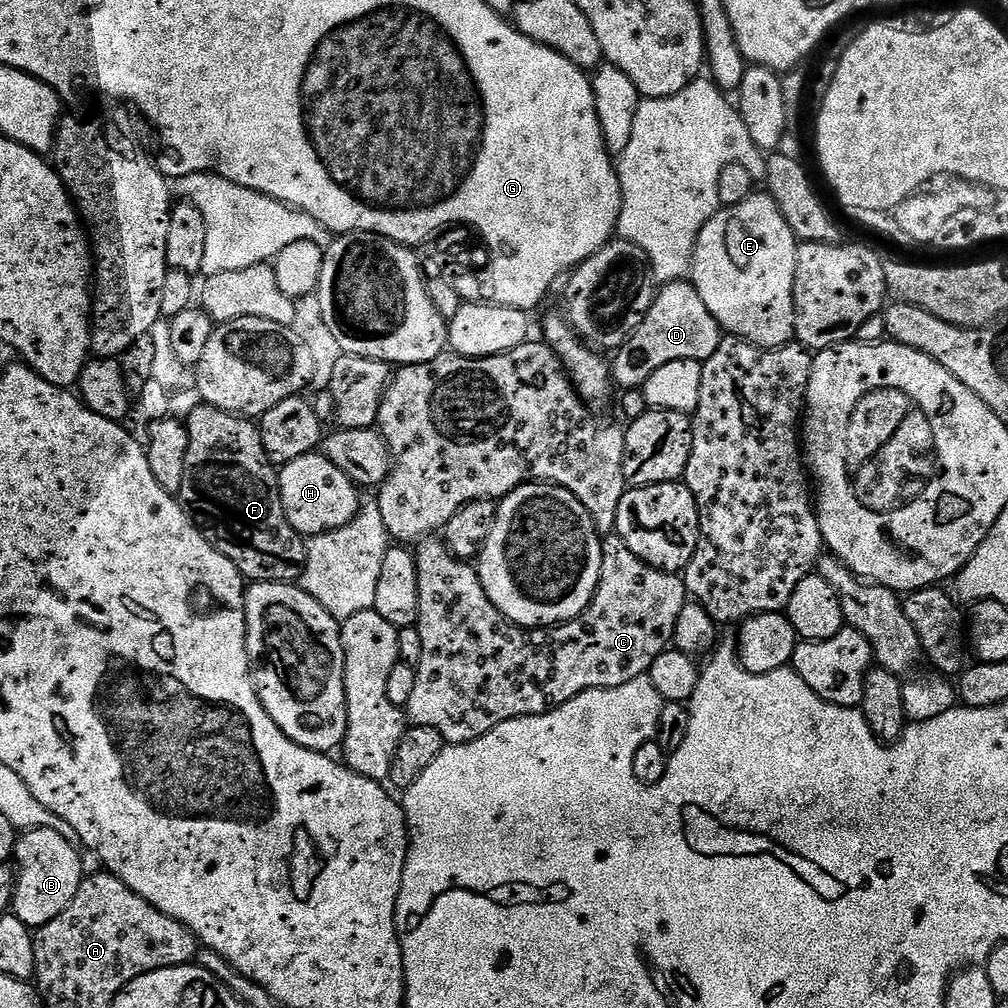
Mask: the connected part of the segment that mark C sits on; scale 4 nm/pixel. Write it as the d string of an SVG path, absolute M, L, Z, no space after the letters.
M615 534L605 535L602 546L602 570L600 571L600 581L596 587L594 598L586 606L586 610L578 618L567 620L565 624L558 624L550 628L522 628L518 624L510 624L504 616L486 598L486 590L482 590L479 571L471 563L459 560L453 552L448 549L443 539L424 540L420 544L420 549L415 549L416 565L418 566L418 618L414 627L418 634L422 634L422 658L416 665L416 677L414 678L414 691L406 709L406 716L412 724L418 726L430 726L442 734L442 738L448 744L465 744L474 742L482 738L494 726L498 726L507 720L522 718L523 716L541 716L550 711L551 708L562 706L570 702L578 694L588 692L591 688L613 688L622 686L622 682L630 682L634 678L647 674L654 658L662 654L672 644L674 626L678 626L678 614L682 614L682 606L689 603L690 597L683 579L675 572L663 572L657 568L652 568L642 558L638 558L625 546L622 538Z

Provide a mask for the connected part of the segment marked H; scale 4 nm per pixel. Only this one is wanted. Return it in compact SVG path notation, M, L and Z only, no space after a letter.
M319 451L307 452L302 458L294 458L278 472L280 497L290 526L305 538L320 536L346 526L356 517L362 503L358 488L351 478L343 473Z

